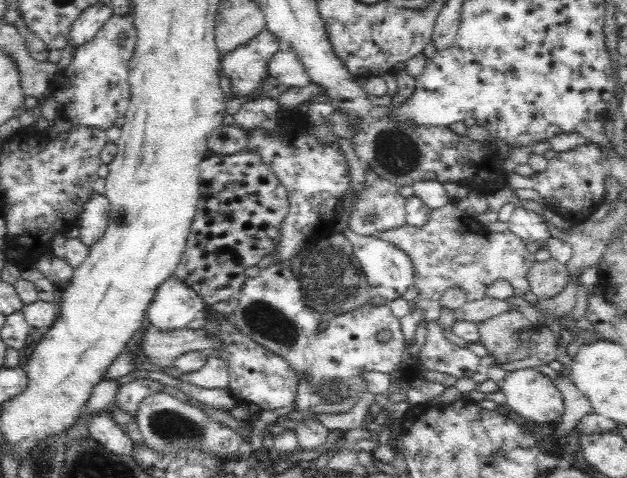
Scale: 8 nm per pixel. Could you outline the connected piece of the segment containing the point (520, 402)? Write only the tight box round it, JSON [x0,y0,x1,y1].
[502,368,565,424]

